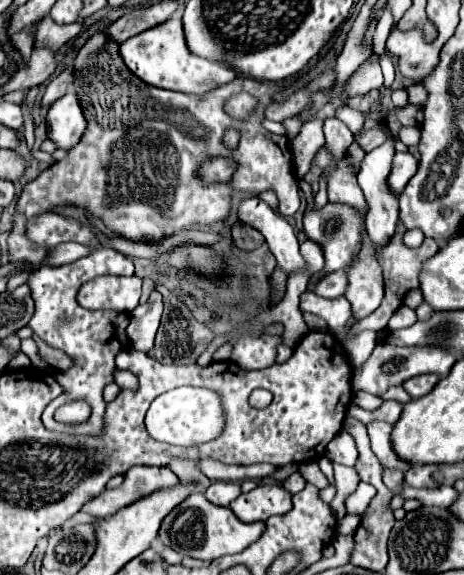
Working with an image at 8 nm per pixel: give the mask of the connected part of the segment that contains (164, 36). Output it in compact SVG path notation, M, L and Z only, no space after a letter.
M171 17L165 23L151 27L151 31L143 31L141 35L135 35L133 39L127 39L119 47L119 55L123 63L147 85L159 87L159 89L171 89L171 91L183 91L183 93L195 93L203 95L211 91L213 87L219 87L223 83L229 83L235 79L235 73L219 63L213 63L209 59L191 55L185 33L179 17Z

